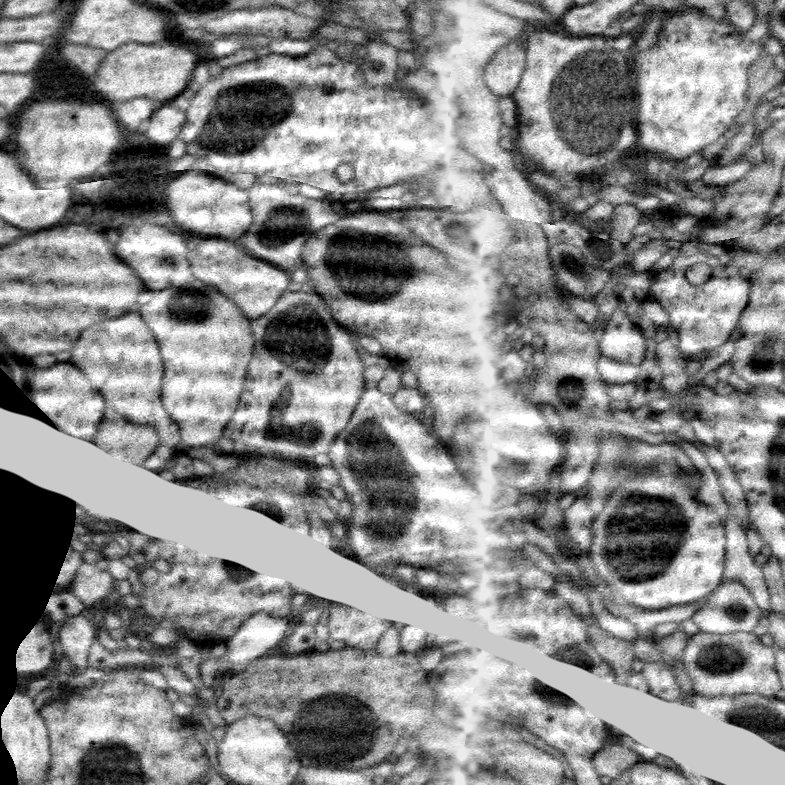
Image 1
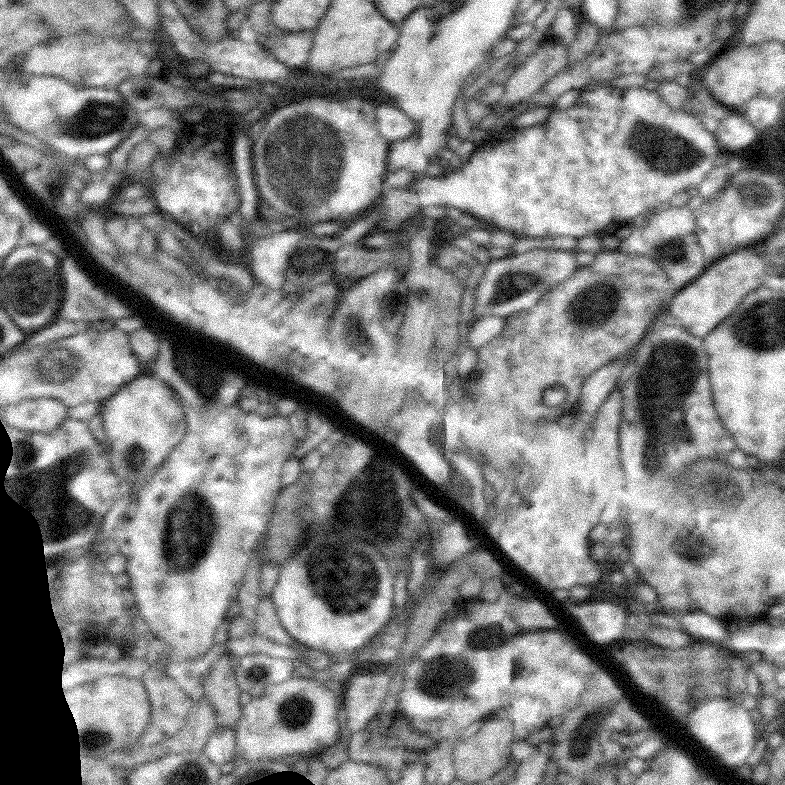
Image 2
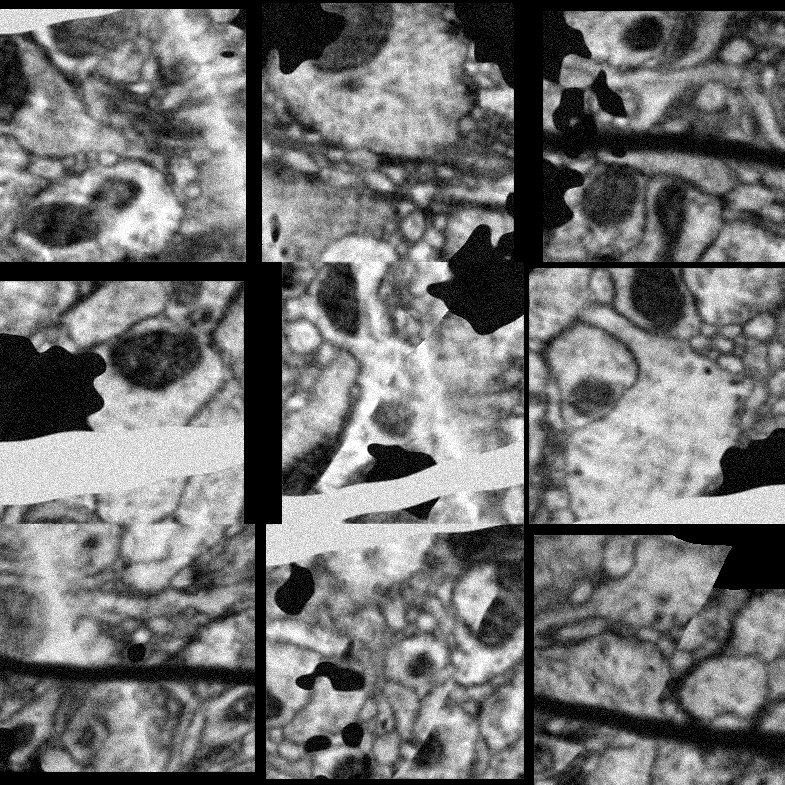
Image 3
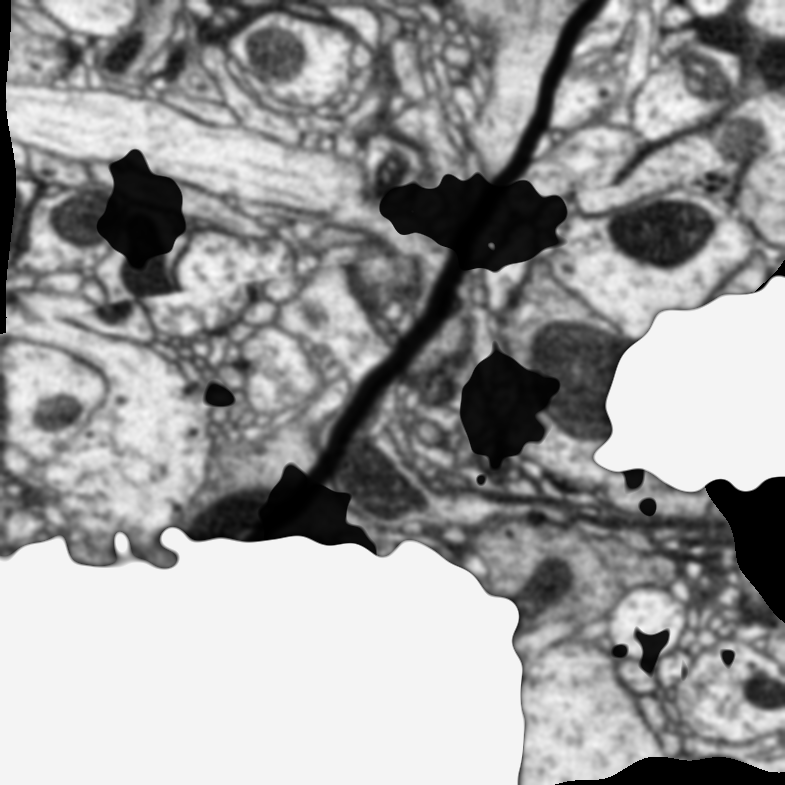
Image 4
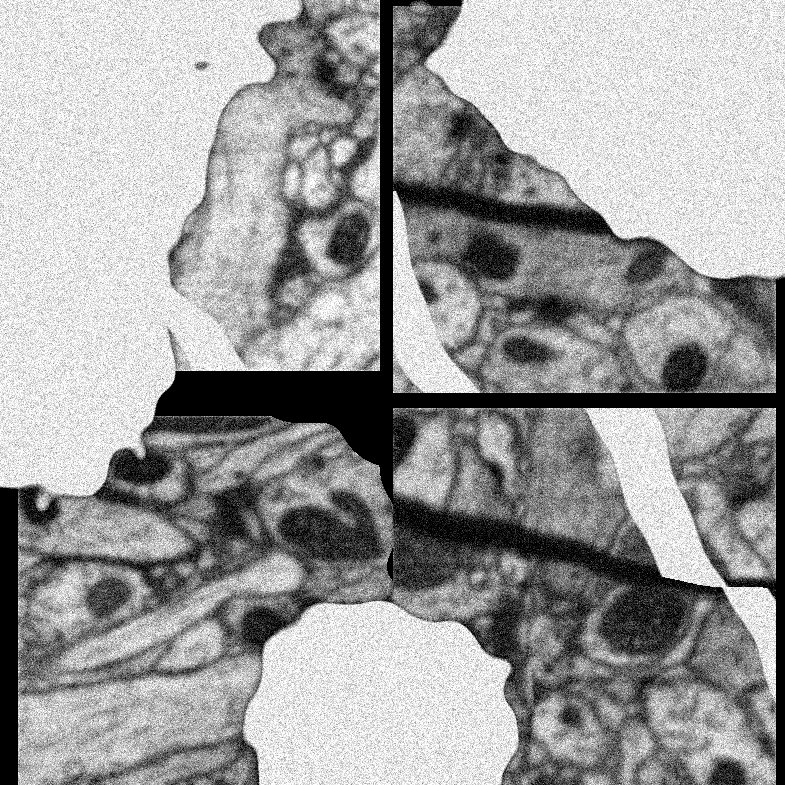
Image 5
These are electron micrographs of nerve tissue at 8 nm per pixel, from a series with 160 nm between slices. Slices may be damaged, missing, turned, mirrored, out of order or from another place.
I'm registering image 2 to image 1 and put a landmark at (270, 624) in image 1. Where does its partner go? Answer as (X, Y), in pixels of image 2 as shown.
(680, 611)

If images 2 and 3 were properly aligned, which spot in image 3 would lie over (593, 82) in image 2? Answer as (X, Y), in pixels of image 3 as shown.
(595, 624)

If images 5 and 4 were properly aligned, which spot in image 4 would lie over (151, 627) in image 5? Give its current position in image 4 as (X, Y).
(226, 71)

